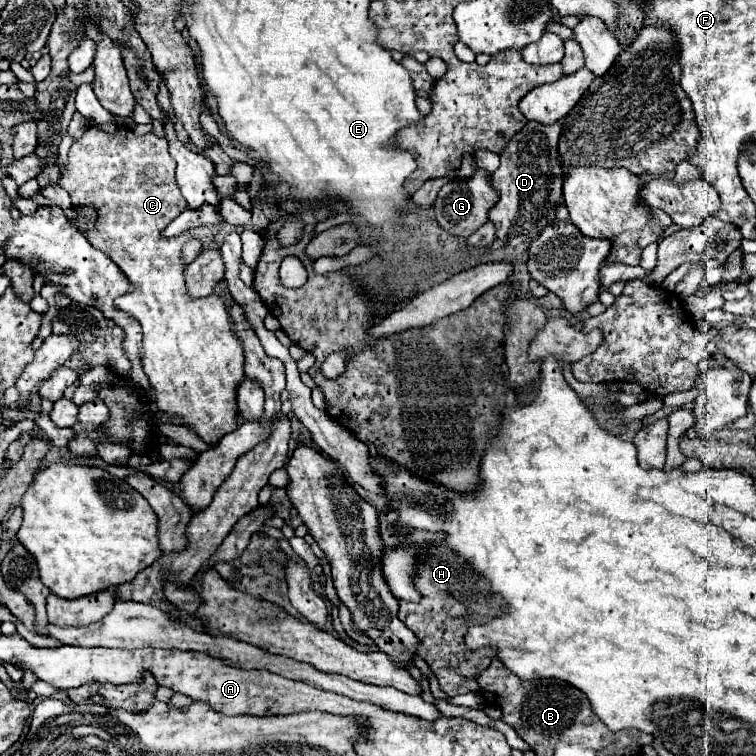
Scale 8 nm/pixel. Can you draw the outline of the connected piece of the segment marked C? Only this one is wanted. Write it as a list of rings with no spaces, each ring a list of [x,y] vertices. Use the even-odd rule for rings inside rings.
[[[92,124],[88,126],[88,130],[84,132],[84,136],[72,144],[70,152],[68,152],[68,162],[66,162],[66,168],[64,172],[60,174],[60,180],[58,184],[70,194],[72,198],[72,208],[76,212],[76,218],[72,220],[72,224],[92,242],[92,246],[100,248],[104,254],[110,256],[110,260],[126,274],[130,286],[132,286],[132,292],[124,294],[124,296],[118,296],[114,300],[114,306],[120,308],[122,312],[130,314],[136,322],[140,322],[142,326],[142,332],[144,332],[144,338],[142,338],[142,368],[144,368],[144,374],[148,376],[150,384],[154,386],[156,390],[156,406],[158,410],[164,410],[166,414],[170,416],[182,416],[184,422],[208,444],[212,442],[218,442],[222,434],[228,434],[232,432],[232,428],[236,428],[238,424],[238,406],[236,406],[236,384],[240,384],[240,380],[244,378],[244,350],[242,350],[242,342],[240,338],[236,336],[236,332],[232,330],[232,324],[230,324],[230,312],[228,312],[228,306],[224,304],[224,296],[218,296],[218,294],[210,294],[208,298],[192,298],[190,292],[188,292],[188,286],[186,286],[186,280],[184,280],[184,270],[186,270],[186,264],[182,262],[182,246],[188,242],[188,240],[198,240],[202,244],[202,248],[212,248],[214,246],[214,232],[212,228],[208,226],[198,226],[198,228],[190,228],[186,230],[184,234],[180,236],[174,236],[174,238],[166,238],[162,232],[164,228],[174,220],[174,216],[178,216],[182,210],[188,208],[188,202],[184,200],[184,196],[180,194],[178,186],[176,186],[176,178],[174,178],[174,160],[168,156],[168,142],[166,138],[160,138],[156,134],[144,134],[144,136],[136,136],[132,130],[128,128],[122,128],[122,126],[116,126],[116,124]]]

